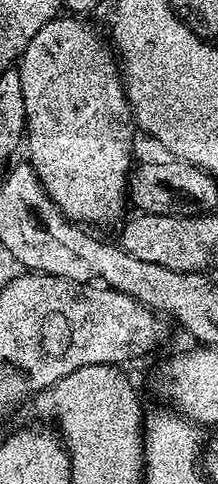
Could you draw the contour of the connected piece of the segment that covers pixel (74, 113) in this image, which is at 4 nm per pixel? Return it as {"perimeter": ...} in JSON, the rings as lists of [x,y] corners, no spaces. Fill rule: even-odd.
{"perimeter":[[[57,16],[51,18],[42,28],[38,28],[38,36],[26,44],[24,55],[20,57],[18,69],[22,80],[22,96],[26,99],[26,150],[28,146],[27,161],[30,163],[33,172],[38,176],[45,193],[64,217],[77,223],[88,224],[93,222],[96,226],[104,226],[107,222],[119,223],[125,217],[124,206],[126,207],[126,191],[128,188],[128,176],[133,169],[132,162],[132,130],[134,131],[134,119],[132,109],[128,107],[128,97],[124,95],[124,80],[120,73],[117,55],[110,45],[109,39],[104,38],[91,26],[84,16]]]}

